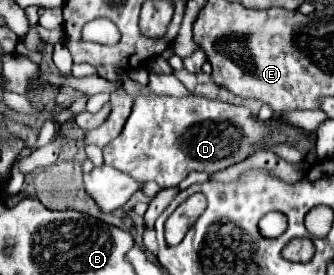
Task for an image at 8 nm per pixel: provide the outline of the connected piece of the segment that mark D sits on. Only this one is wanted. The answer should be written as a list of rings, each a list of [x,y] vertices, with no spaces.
[[[199,95],[175,99],[175,97],[137,97],[133,111],[121,131],[109,145],[103,149],[105,165],[111,165],[123,173],[129,173],[141,185],[147,181],[155,181],[157,185],[175,187],[179,185],[189,171],[207,171],[215,173],[233,163],[243,161],[253,153],[253,143],[263,143],[269,137],[269,129],[261,125],[247,107],[237,107],[229,103],[221,103],[215,99],[205,99]]]

